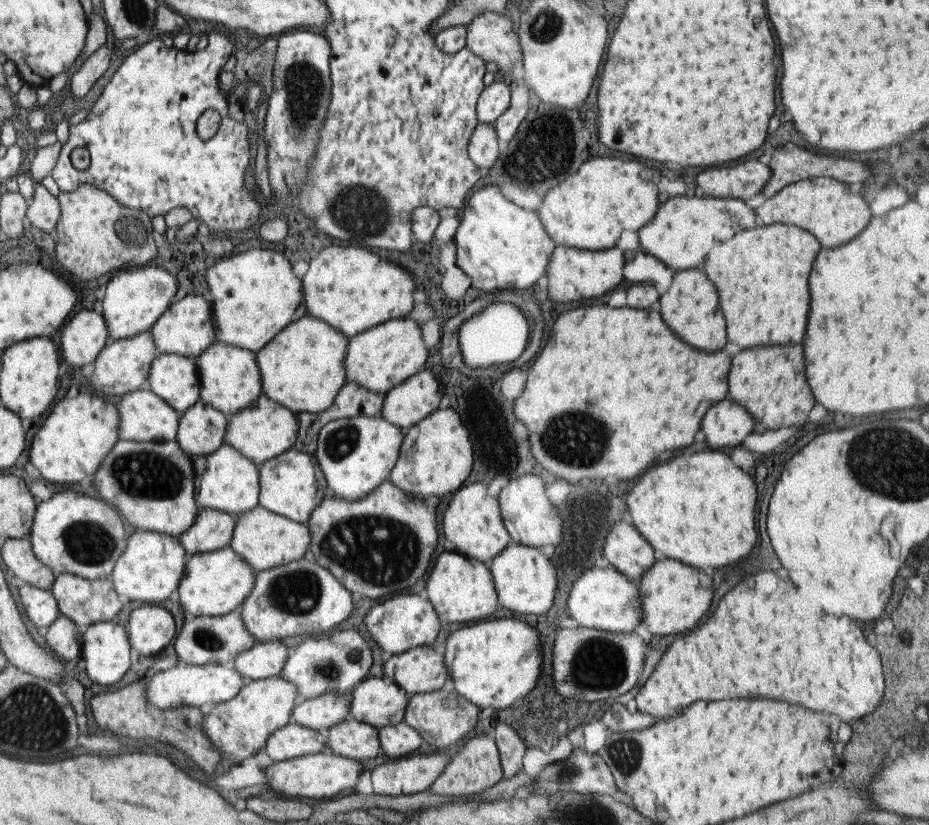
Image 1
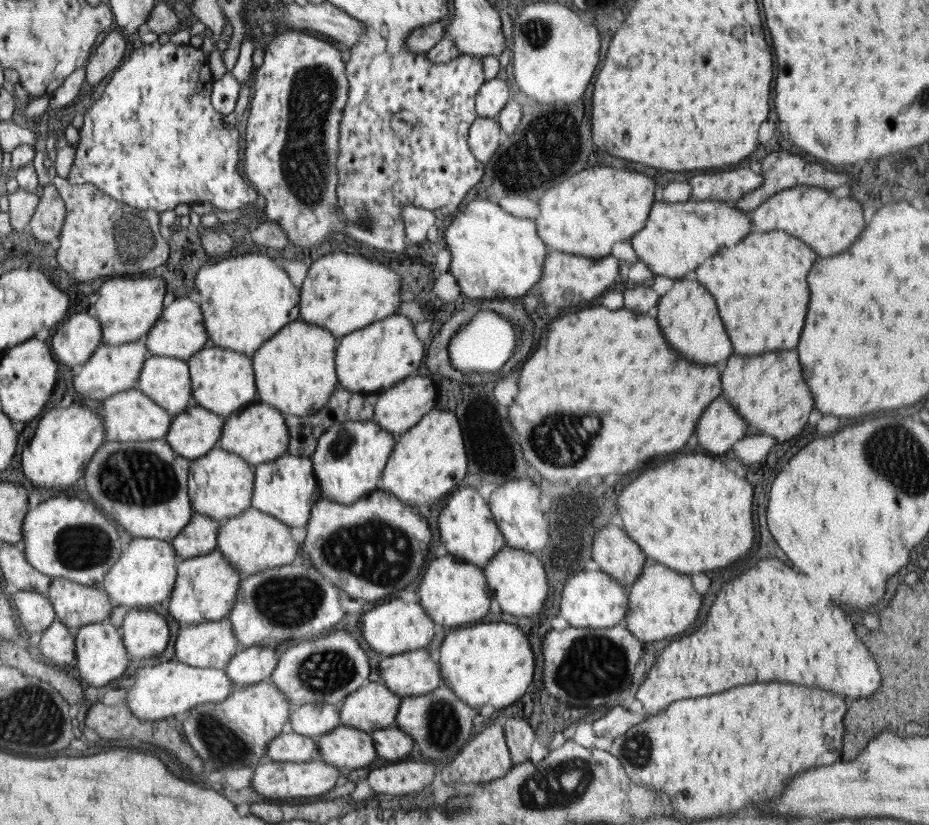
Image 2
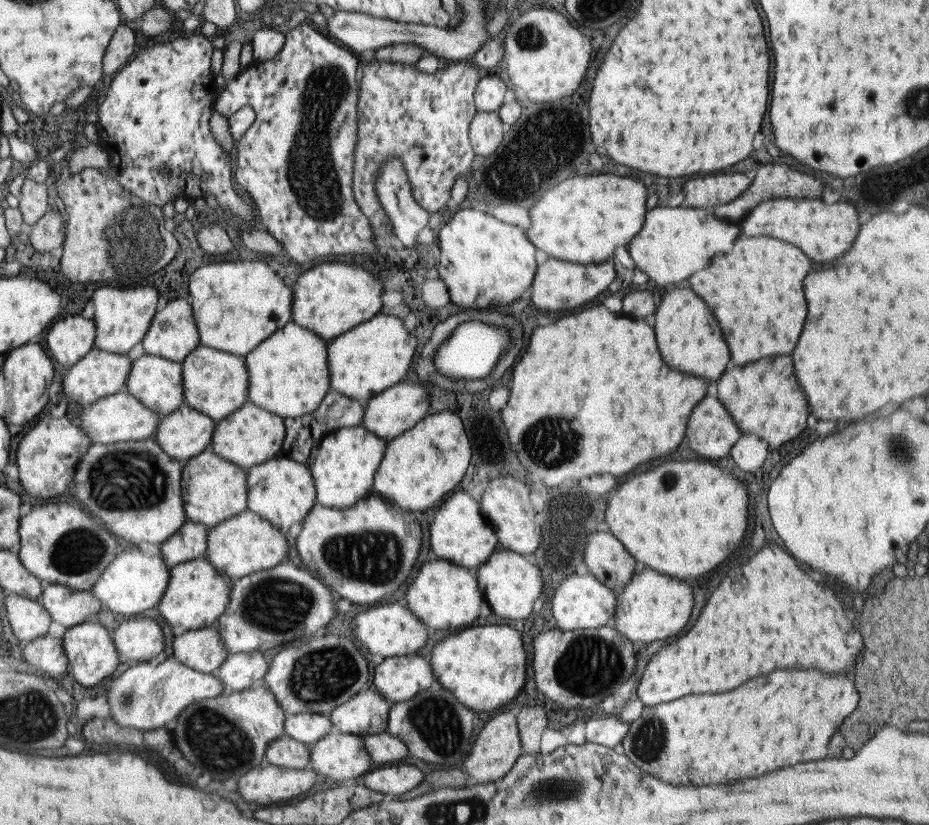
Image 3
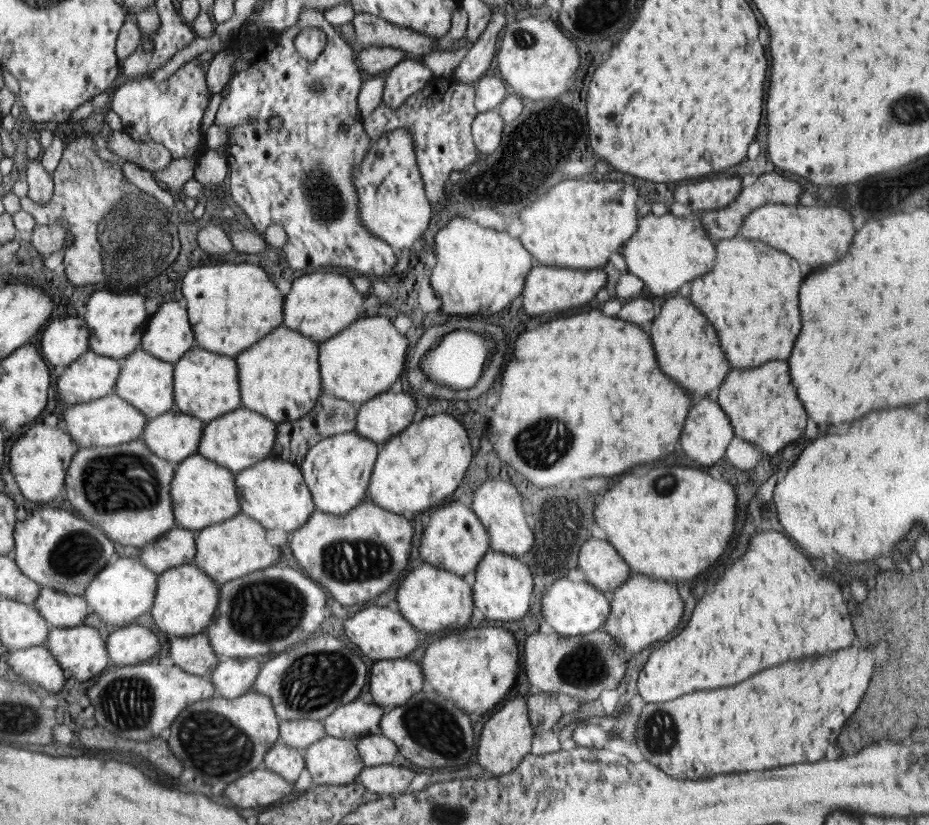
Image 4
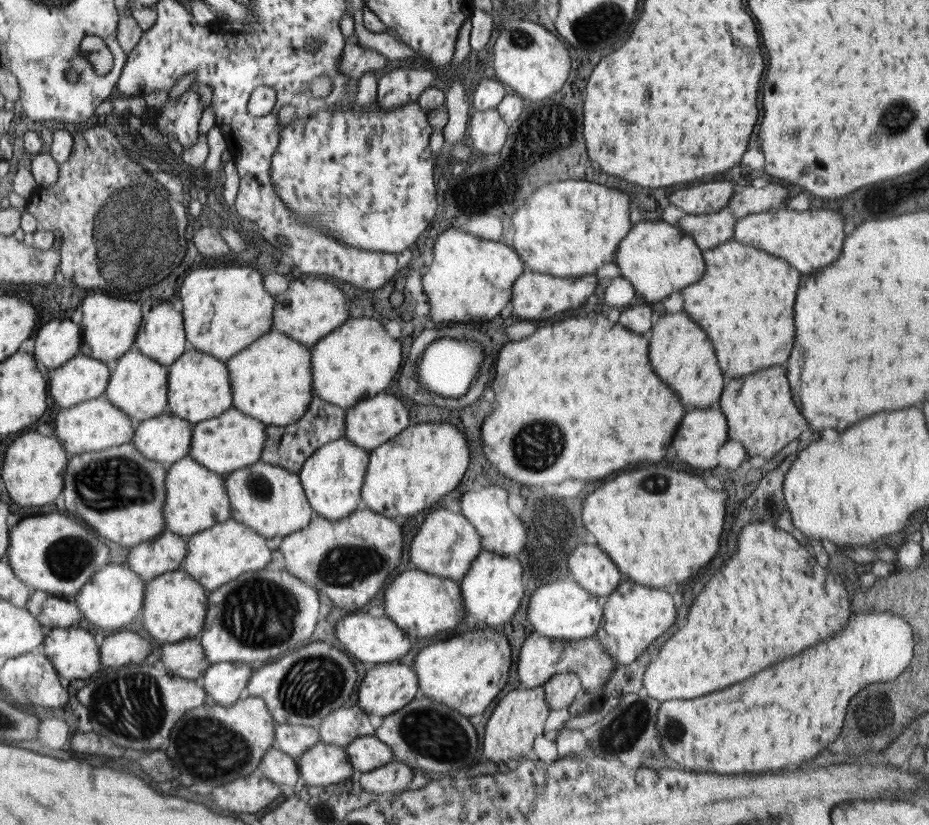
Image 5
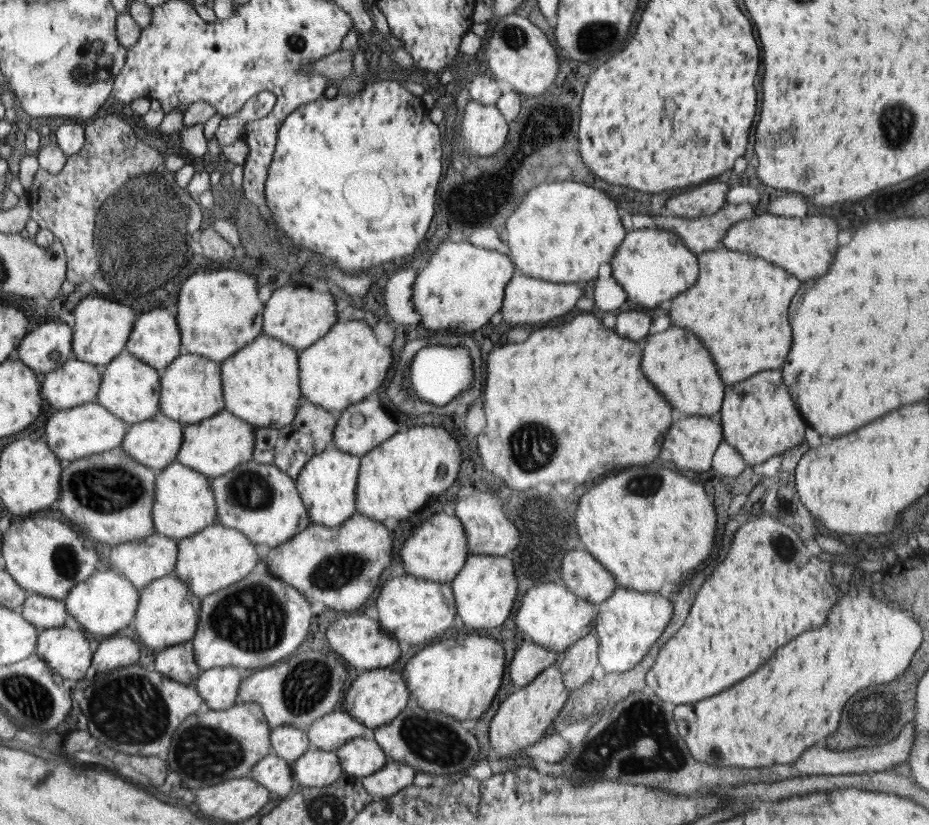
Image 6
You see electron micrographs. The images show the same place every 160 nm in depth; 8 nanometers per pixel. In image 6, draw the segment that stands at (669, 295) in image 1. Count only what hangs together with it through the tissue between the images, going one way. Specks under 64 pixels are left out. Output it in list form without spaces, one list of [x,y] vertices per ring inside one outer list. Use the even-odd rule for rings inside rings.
[[[670,325],[661,333],[648,334],[646,348],[642,352],[642,372],[656,386],[656,390],[672,404],[672,408],[682,414],[694,414],[717,417],[724,398],[724,384],[718,376],[718,370],[694,334]]]

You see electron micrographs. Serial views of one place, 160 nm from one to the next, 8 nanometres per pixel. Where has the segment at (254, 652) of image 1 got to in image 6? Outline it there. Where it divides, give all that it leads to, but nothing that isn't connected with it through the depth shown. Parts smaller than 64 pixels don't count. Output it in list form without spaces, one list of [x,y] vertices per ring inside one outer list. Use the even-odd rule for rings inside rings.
[[[234,666],[214,667],[201,672],[196,682],[197,690],[212,710],[226,710],[238,698],[240,672]]]

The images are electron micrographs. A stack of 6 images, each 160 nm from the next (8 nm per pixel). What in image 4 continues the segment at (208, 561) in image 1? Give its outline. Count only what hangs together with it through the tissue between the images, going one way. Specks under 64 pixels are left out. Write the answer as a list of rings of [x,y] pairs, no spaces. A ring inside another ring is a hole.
[[[192,562],[167,570],[159,576],[159,589],[150,610],[152,619],[162,632],[175,637],[190,637],[205,632],[214,620],[219,606],[220,586]]]

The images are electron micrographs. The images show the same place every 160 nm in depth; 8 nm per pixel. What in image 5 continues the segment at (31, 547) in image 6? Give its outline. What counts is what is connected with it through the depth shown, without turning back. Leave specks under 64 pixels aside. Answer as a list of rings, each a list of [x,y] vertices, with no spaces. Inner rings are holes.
[[[62,514],[34,516],[26,520],[15,520],[11,530],[11,546],[8,546],[8,559],[12,570],[19,579],[33,590],[44,590],[57,597],[73,599],[79,590],[108,564],[110,550],[100,542],[99,534],[89,525],[76,523]]]

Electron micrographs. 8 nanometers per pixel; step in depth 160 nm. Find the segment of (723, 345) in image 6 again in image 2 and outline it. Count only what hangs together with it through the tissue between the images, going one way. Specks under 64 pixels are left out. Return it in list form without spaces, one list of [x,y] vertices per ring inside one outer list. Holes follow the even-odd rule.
[[[771,230],[766,233],[753,231],[732,248],[720,250],[716,256],[708,258],[702,266],[698,266],[696,278],[702,286],[708,288],[708,292],[716,300],[720,318],[734,346],[734,354],[754,356],[772,350],[792,350],[798,346],[810,298],[806,276],[819,257],[803,240],[783,230]]]

